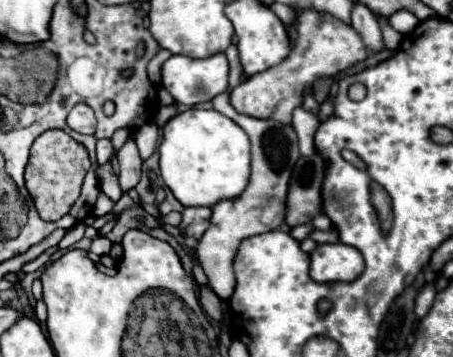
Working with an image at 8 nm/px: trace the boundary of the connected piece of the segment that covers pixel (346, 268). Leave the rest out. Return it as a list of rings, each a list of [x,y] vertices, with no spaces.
[[[345,243],[317,245],[311,253],[311,277],[319,283],[355,281],[365,269],[361,253]]]

